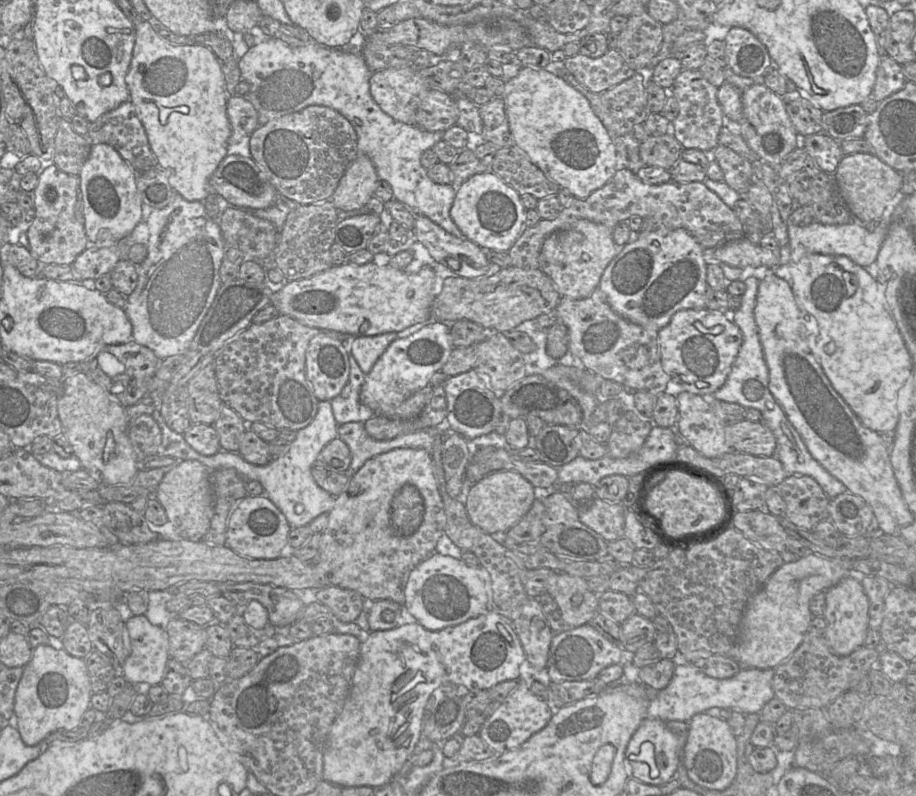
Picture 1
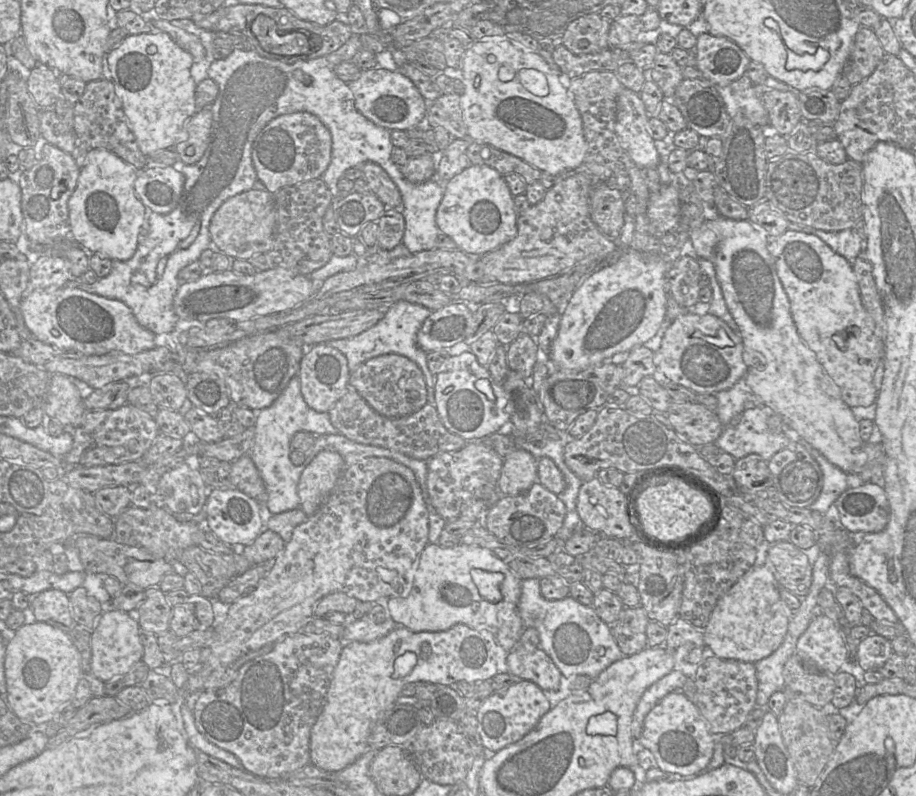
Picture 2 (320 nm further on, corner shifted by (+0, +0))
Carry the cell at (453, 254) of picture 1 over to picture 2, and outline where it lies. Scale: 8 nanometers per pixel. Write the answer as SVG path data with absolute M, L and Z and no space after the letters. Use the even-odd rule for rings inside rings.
M367 161L359 166L363 178L386 208L398 209L402 206L402 196L386 171L378 164Z

